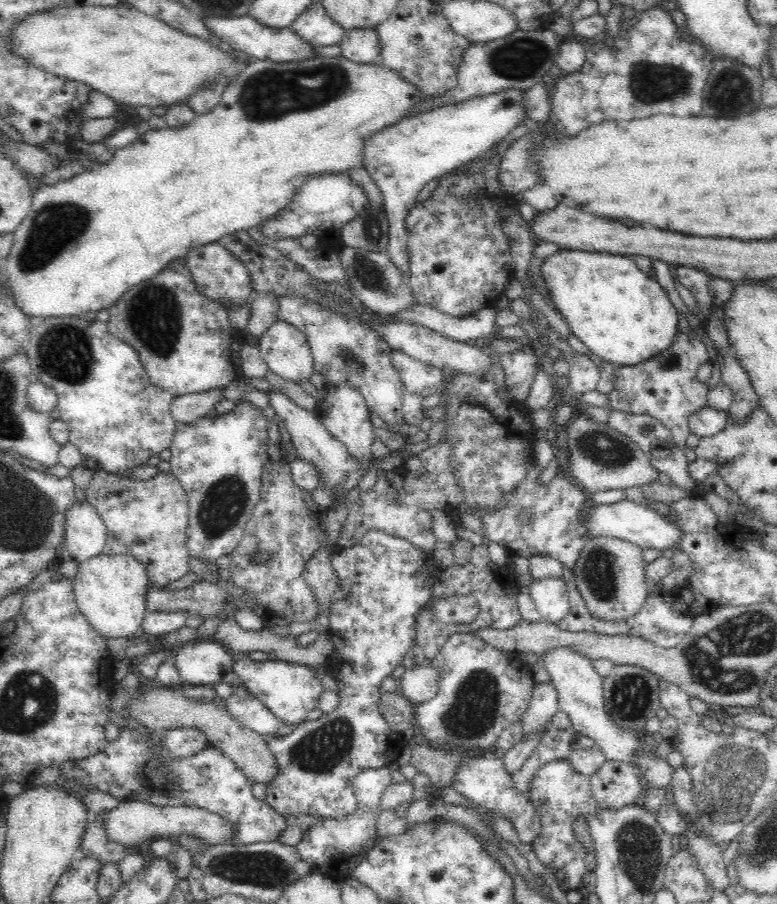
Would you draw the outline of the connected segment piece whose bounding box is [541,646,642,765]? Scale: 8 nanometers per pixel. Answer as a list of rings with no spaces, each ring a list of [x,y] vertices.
[[[554,647],[541,654],[544,666],[557,690],[560,711],[566,712],[576,733],[590,737],[605,755],[606,762],[633,764],[642,750],[640,735],[624,731],[610,719],[603,695],[603,678],[596,673],[592,659],[570,647]]]

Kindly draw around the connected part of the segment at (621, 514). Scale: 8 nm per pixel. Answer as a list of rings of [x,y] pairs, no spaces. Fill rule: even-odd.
[[[624,497],[618,502],[605,505],[596,505],[591,503],[589,517],[586,518],[586,527],[590,538],[600,535],[610,535],[640,546],[642,549],[657,548],[658,550],[671,548],[674,544],[678,544],[682,540],[682,529],[668,521],[665,516],[660,516],[656,510],[637,504],[636,502]]]

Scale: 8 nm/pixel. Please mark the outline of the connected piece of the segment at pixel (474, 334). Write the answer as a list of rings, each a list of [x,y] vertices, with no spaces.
[[[490,307],[471,315],[453,317],[432,308],[432,330],[458,342],[490,337],[494,334],[494,320],[498,310],[499,307]]]

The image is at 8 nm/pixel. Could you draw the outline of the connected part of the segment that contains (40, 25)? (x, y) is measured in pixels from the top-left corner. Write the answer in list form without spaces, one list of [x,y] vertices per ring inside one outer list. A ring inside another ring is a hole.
[[[126,4],[46,9],[22,17],[15,27],[9,40],[12,52],[46,73],[83,82],[132,107],[186,102],[202,83],[224,75],[232,80],[246,66],[209,40],[182,33]]]

